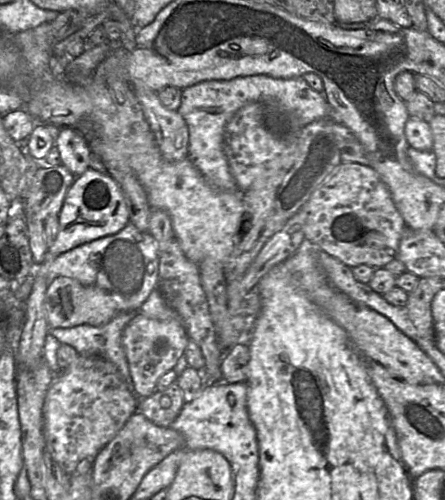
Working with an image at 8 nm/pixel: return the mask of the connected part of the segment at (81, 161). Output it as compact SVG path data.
M63 127L55 134L54 146L59 150L61 164L75 177L90 168L92 153L81 134L72 127Z

